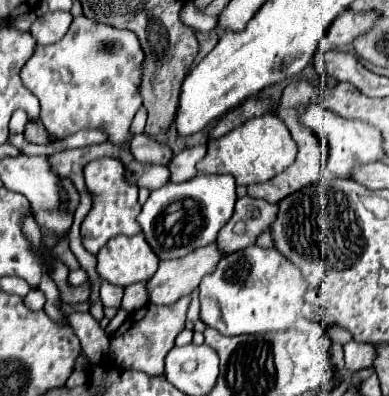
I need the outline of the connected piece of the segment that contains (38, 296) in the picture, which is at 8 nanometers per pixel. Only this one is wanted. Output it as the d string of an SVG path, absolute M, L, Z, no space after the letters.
M32 289L26 297L24 297L24 305L32 311L40 311L44 307L46 299L44 299L44 293L40 289Z

